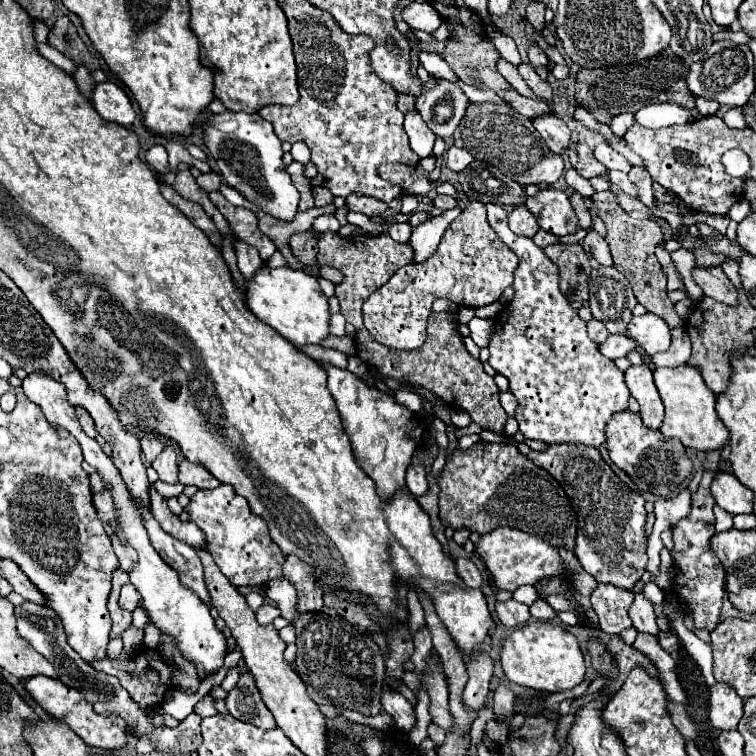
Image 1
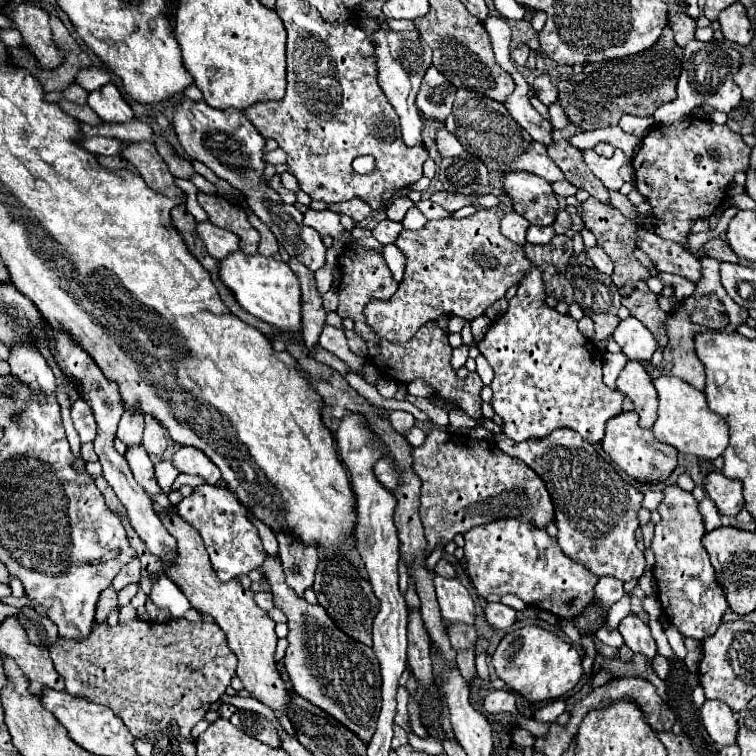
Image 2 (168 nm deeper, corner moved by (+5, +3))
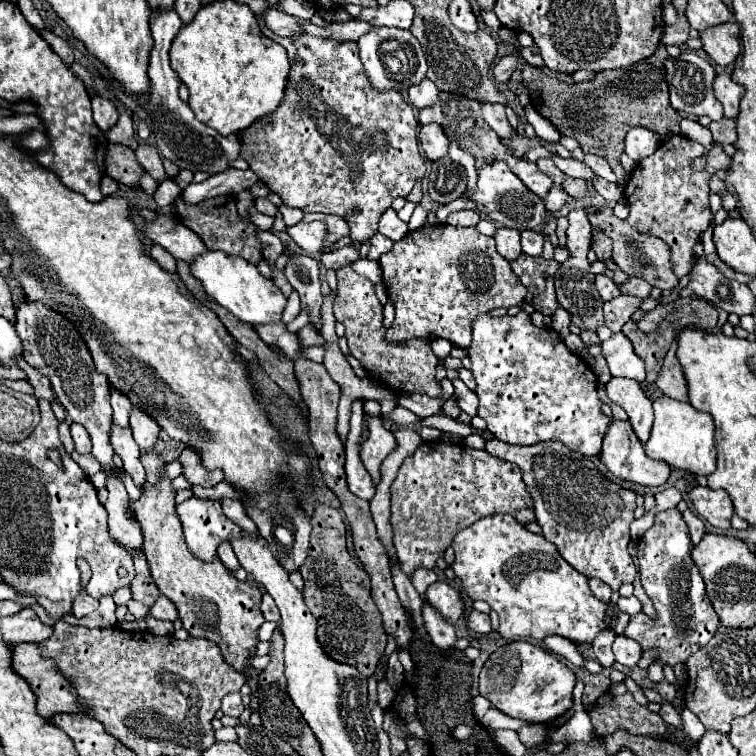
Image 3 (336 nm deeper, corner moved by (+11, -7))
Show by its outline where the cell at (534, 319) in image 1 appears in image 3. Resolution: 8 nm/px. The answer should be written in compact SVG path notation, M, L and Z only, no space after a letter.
M520 310L516 316L502 316L502 318L490 318L488 314L480 314L474 324L472 324L472 344L470 344L470 352L468 352L468 358L472 360L472 374L474 374L474 380L476 380L476 394L480 398L480 408L478 408L478 416L486 420L488 424L488 432L496 438L496 440L502 440L502 442L508 442L508 444L514 444L514 446L534 446L538 442L546 442L546 440L558 440L558 442L564 442L568 448L584 454L584 456L598 456L600 454L600 446L602 446L602 438L606 434L606 428L610 426L612 418L606 416L600 408L600 398L598 398L598 392L596 392L596 374L592 372L592 368L574 352L568 350L568 346L564 344L564 340L552 330L552 328L538 328L532 324L532 318Z

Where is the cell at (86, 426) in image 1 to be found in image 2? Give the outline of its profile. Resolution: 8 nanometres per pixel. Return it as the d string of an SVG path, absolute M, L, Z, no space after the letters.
M80 398L72 404L72 422L74 422L74 428L76 428L82 442L92 442L94 440L96 420L94 420L94 414L92 414L90 406L86 406L86 402L80 400Z

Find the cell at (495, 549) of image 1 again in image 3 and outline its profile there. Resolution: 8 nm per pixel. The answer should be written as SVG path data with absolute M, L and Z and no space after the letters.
M494 514L478 520L476 524L464 528L456 534L452 548L456 552L456 560L452 564L454 574L460 578L466 594L470 600L484 600L492 606L494 612L500 616L500 636L512 640L514 636L530 636L530 638L544 638L548 634L564 636L572 642L592 642L594 636L606 628L604 612L606 604L596 600L590 592L588 578L574 570L552 546L544 536L532 534L524 526L520 526L508 514Z

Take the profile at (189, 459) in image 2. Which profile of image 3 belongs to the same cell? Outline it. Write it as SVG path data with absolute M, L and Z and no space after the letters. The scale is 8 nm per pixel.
M184 448L178 460L180 460L180 464L182 464L182 476L184 476L190 484L198 484L198 486L204 486L204 488L212 488L212 486L216 486L218 482L222 482L222 478L224 478L224 474L220 474L218 470L208 472L208 470L202 466L200 456L198 456L192 448Z

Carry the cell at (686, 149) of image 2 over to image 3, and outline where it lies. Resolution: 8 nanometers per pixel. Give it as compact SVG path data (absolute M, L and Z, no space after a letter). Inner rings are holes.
M674 134L664 138L664 144L660 148L640 160L636 170L632 172L628 184L626 184L626 200L630 204L630 216L628 224L644 234L654 234L660 240L664 240L670 246L672 252L672 264L676 268L676 276L686 276L690 272L692 260L694 260L694 244L700 240L700 234L710 226L712 212L708 206L710 186L708 180L718 170L730 170L732 158L722 150L718 142L712 142L712 148L706 148L686 136ZM696 154L708 156L708 174L696 174L690 166L690 160L696 158Z

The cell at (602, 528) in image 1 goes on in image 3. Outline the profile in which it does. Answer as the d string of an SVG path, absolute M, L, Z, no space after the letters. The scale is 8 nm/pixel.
M488 440L486 452L506 462L512 462L520 468L526 488L532 494L536 522L542 526L544 538L550 540L558 548L560 556L572 568L582 572L586 578L600 578L612 590L618 590L622 584L634 582L638 572L632 562L632 556L628 554L630 524L634 520L634 510L636 510L636 494L632 490L624 490L612 480L608 480L604 474L600 474L600 470L590 458L586 458L580 452L572 452L562 442L540 442L534 446L510 446L500 440Z

